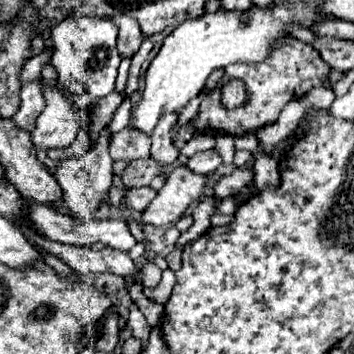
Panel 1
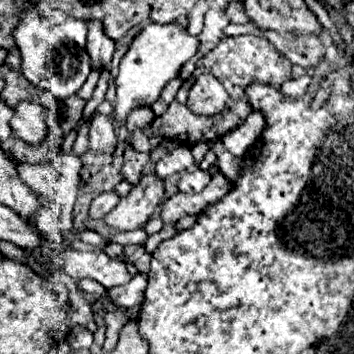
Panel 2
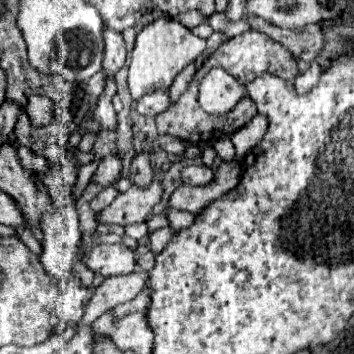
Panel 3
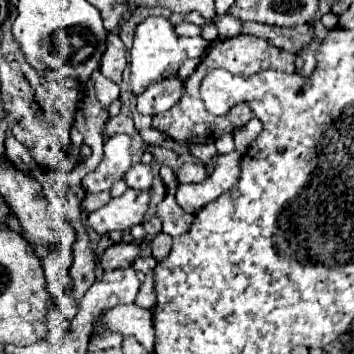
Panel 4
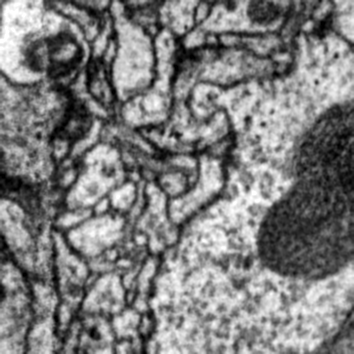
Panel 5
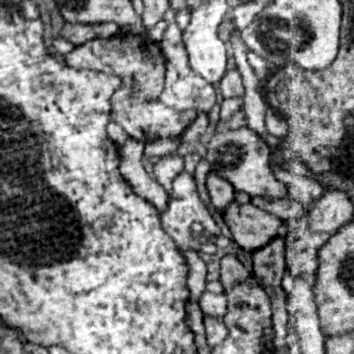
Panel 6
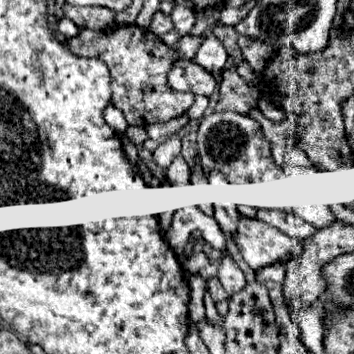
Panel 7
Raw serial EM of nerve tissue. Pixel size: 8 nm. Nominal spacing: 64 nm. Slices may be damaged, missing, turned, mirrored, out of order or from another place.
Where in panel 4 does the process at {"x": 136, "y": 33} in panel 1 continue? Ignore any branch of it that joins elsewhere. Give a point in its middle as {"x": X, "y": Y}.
{"x": 113, "y": 63}

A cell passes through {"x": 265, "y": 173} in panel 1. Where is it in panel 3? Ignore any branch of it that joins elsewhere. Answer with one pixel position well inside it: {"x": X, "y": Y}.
{"x": 225, "y": 149}

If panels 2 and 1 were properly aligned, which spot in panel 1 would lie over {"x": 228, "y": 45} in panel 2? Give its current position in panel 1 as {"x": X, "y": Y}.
{"x": 258, "y": 44}

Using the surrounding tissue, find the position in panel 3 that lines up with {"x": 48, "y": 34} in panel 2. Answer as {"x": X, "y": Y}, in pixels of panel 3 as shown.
{"x": 61, "y": 24}

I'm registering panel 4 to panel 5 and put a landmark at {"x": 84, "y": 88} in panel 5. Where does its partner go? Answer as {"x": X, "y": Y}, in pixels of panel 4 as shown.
{"x": 101, "y": 74}

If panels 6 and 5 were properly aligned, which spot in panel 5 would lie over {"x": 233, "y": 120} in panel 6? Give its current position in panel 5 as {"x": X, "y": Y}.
{"x": 104, "y": 134}

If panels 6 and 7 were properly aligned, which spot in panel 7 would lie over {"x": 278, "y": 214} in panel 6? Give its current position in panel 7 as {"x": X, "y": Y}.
{"x": 281, "y": 228}

